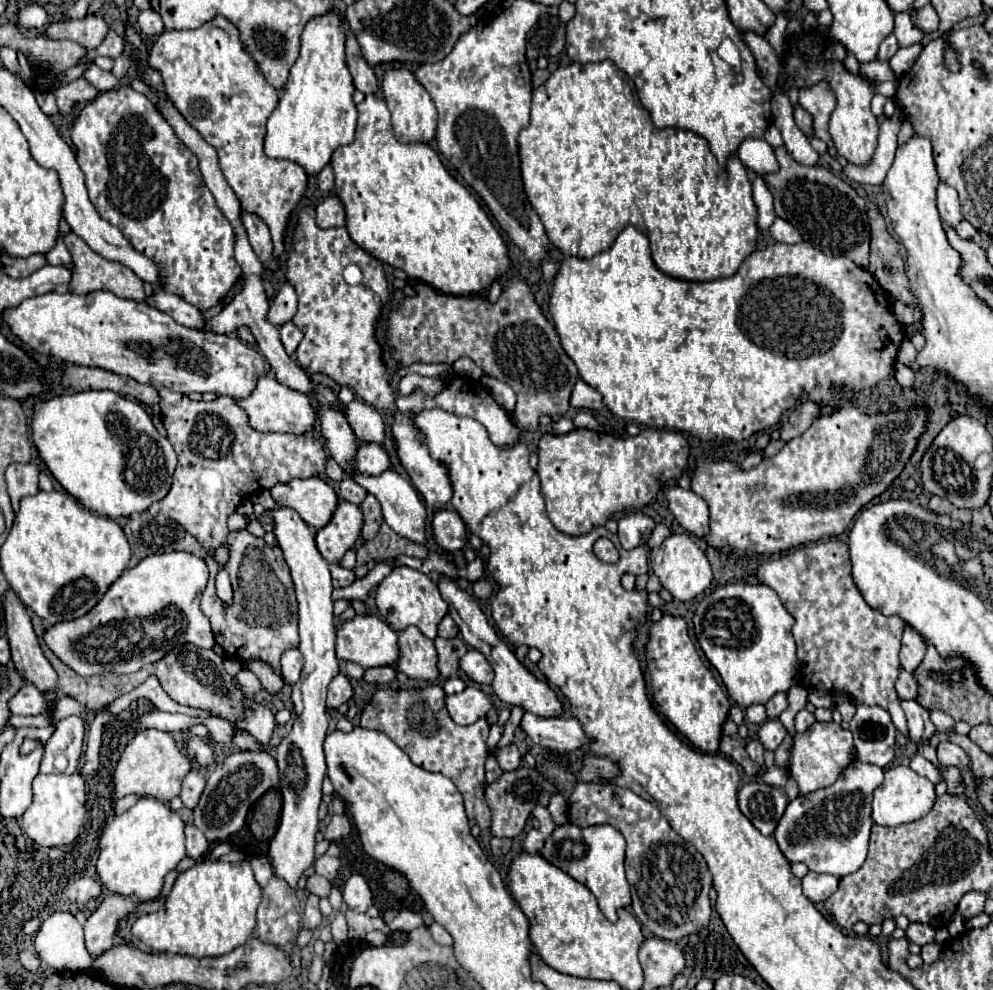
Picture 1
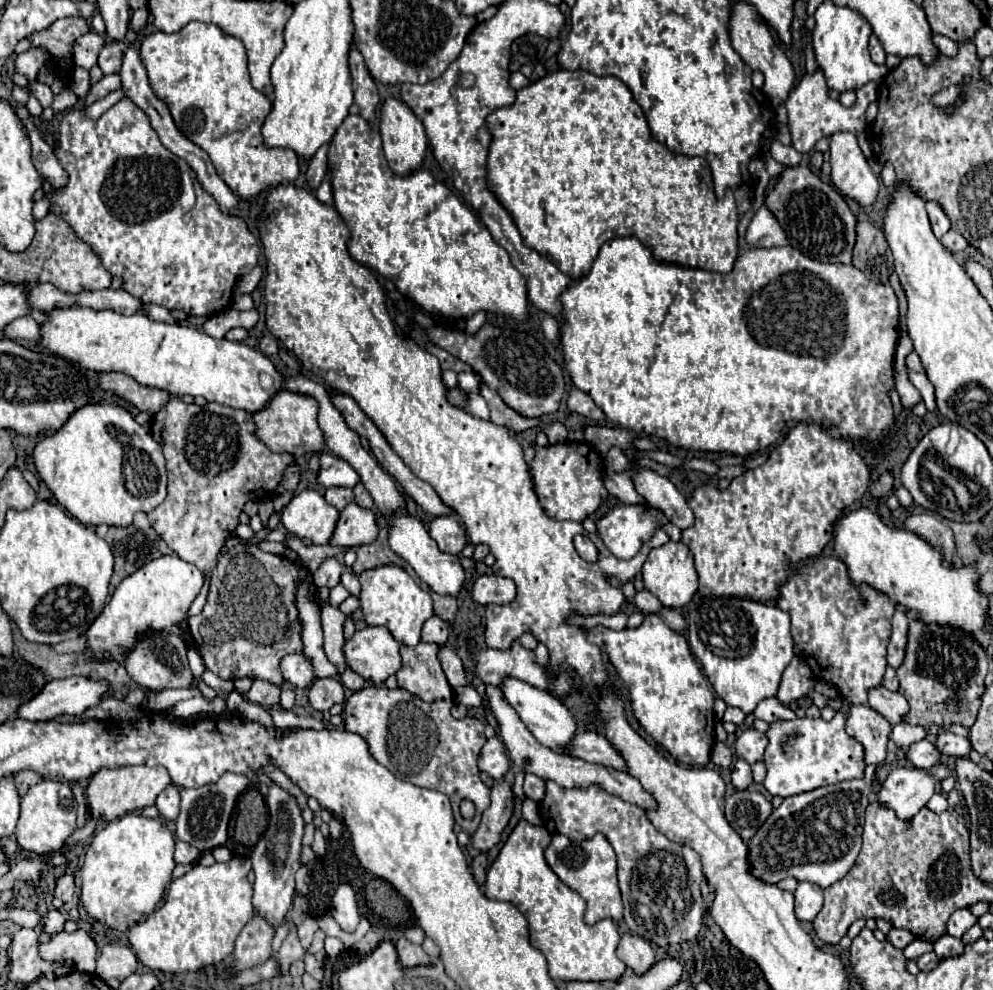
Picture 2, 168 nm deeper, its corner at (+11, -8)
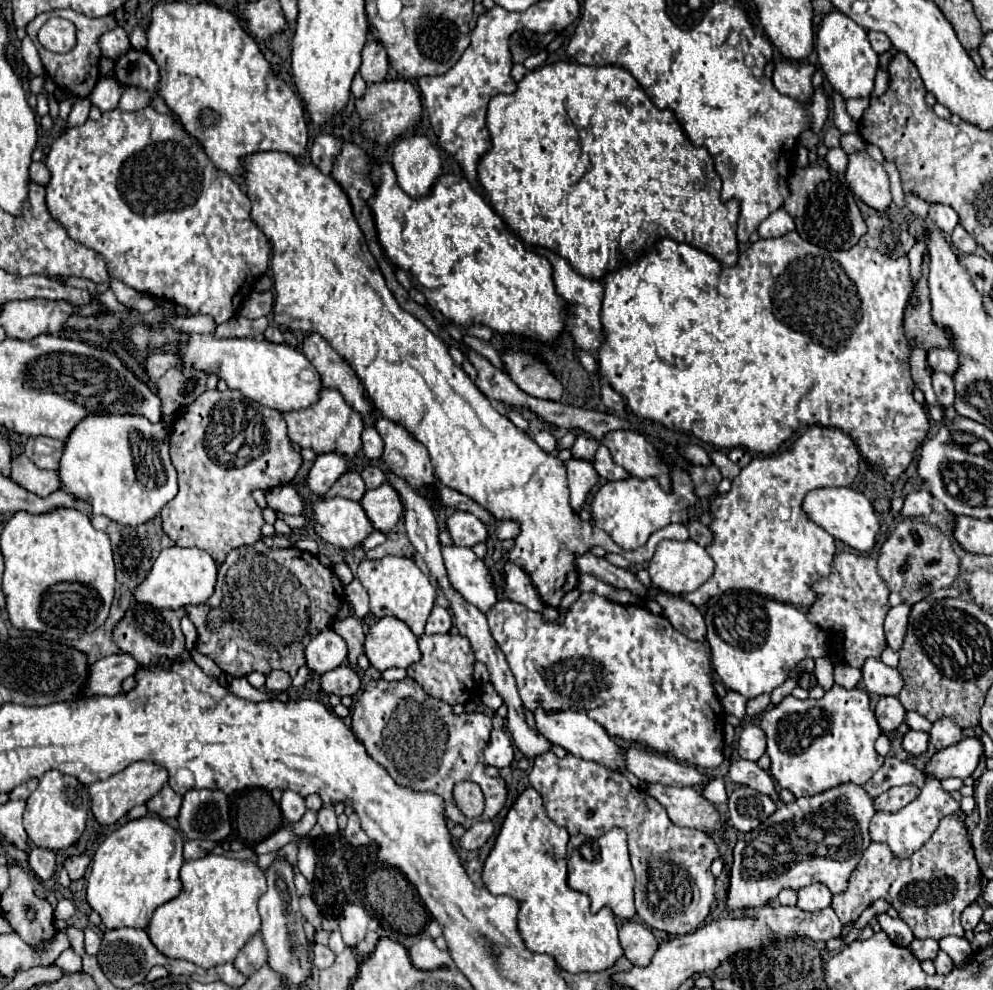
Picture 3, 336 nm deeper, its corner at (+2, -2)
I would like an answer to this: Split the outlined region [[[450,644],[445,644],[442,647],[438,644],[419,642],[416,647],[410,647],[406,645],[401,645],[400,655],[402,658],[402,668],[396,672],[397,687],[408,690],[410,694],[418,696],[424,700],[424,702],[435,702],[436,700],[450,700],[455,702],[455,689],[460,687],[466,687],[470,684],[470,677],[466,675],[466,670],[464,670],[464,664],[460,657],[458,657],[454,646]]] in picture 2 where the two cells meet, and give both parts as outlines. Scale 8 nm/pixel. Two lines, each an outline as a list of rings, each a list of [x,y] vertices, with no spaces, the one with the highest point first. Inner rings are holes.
[[[419,642],[416,647],[401,645],[402,668],[395,675],[397,687],[408,690],[410,694],[418,696],[424,702],[435,702],[441,699],[455,702],[455,689],[450,686],[445,672],[441,668],[441,662],[439,660],[440,648],[438,644],[424,642]]]
[[[450,644],[443,645],[439,650],[439,660],[441,662],[441,668],[445,672],[446,679],[453,689],[460,687],[466,687],[470,684],[470,677],[466,675],[464,670],[464,664],[460,657],[458,657],[454,646]]]

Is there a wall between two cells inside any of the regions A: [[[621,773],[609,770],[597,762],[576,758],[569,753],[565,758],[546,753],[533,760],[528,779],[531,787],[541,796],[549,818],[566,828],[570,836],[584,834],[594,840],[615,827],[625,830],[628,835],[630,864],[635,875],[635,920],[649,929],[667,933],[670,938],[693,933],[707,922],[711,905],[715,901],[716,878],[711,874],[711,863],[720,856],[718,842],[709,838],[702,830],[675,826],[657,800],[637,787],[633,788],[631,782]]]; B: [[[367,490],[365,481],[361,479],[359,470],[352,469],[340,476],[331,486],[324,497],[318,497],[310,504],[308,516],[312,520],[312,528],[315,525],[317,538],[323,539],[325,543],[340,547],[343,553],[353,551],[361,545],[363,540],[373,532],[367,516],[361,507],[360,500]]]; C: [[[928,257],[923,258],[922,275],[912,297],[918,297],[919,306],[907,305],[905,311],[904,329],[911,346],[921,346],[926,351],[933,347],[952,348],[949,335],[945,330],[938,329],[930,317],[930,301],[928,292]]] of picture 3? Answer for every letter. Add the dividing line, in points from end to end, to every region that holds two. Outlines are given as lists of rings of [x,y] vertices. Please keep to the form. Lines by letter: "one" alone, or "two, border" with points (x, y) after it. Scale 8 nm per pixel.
A: one
B: two, border (325, 496), (332, 497), (338, 495), (359, 502)
C: one

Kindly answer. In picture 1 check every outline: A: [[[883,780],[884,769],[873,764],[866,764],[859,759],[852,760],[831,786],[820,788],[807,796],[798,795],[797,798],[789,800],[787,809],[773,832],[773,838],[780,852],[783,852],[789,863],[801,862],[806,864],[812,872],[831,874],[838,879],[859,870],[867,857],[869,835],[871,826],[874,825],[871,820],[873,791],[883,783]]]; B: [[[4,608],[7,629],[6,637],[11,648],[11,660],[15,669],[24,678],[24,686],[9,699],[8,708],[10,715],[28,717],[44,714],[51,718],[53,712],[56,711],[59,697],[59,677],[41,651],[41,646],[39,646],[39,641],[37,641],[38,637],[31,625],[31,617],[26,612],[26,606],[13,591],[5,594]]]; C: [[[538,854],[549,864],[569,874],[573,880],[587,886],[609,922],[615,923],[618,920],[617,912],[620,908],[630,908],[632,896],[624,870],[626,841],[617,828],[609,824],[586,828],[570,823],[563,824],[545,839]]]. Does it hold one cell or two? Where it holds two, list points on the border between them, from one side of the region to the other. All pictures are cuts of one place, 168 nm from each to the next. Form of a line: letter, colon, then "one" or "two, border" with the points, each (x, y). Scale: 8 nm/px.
A: one
B: two, border (24, 683), (31, 683), (41, 693), (47, 704), (44, 713)
C: one

